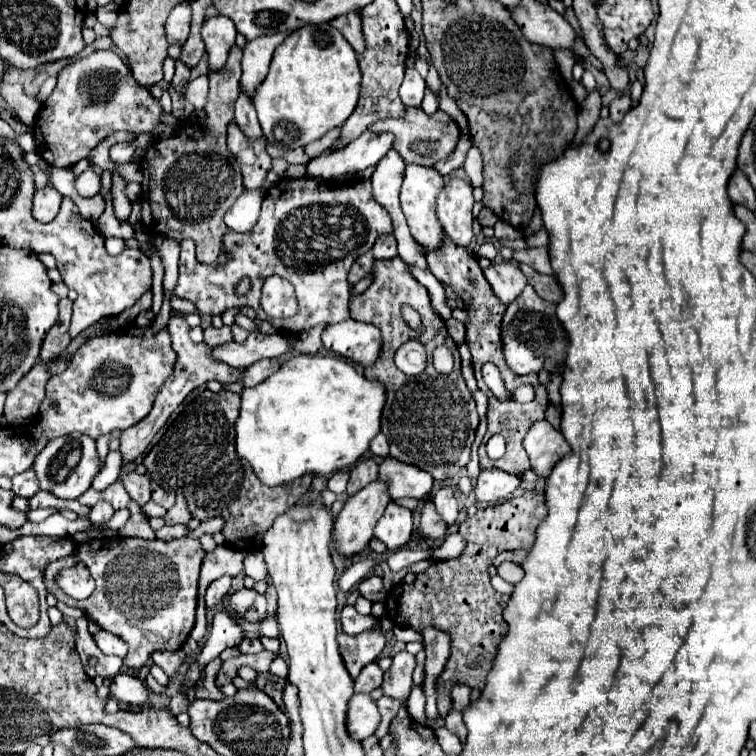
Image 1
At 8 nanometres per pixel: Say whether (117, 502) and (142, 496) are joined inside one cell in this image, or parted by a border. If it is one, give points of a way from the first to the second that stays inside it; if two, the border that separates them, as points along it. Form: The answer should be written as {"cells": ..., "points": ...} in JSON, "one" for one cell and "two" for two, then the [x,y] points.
{"cells":"two","points":[[119,479],[121,479],[121,481],[123,482],[124,488],[126,489],[126,492],[128,492],[128,494],[130,495],[131,499]]}

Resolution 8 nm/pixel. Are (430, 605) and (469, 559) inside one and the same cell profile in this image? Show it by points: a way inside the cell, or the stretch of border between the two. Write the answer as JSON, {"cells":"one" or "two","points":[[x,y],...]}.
{"cells":"one","points":[[437,608]]}

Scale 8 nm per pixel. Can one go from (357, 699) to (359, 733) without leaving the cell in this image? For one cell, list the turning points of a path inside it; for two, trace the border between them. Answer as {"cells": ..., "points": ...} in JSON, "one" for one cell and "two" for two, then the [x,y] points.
{"cells":"one","points":[[357,716]]}

